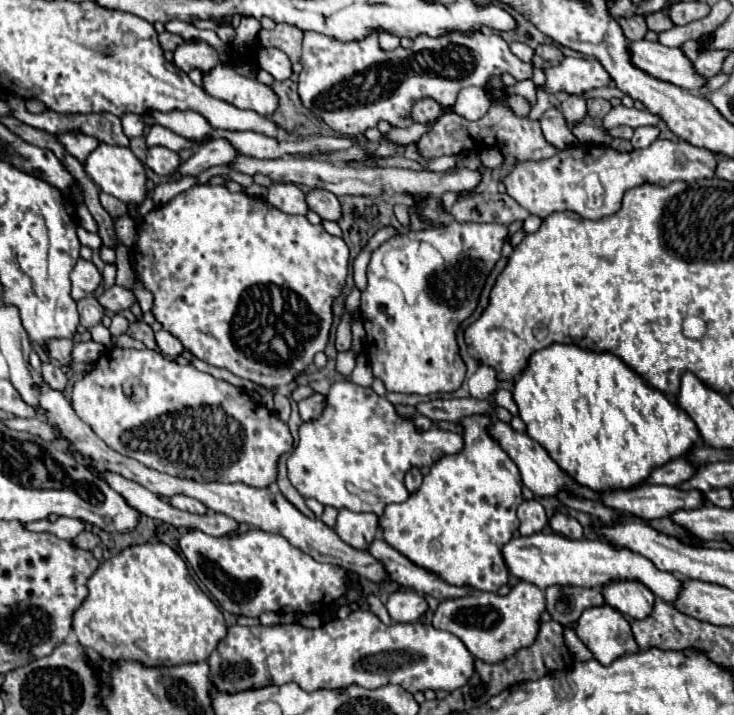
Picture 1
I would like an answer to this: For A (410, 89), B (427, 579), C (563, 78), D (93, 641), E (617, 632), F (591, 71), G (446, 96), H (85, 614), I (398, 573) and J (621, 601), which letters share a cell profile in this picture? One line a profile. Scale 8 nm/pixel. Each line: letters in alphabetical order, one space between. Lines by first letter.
A G
B I
C F
D H
E
J

